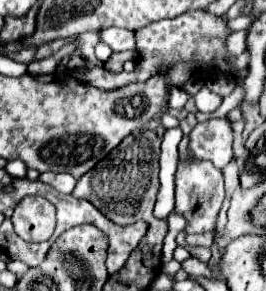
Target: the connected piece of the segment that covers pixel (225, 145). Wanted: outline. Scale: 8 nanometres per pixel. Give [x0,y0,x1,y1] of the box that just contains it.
[189,118,233,168]

